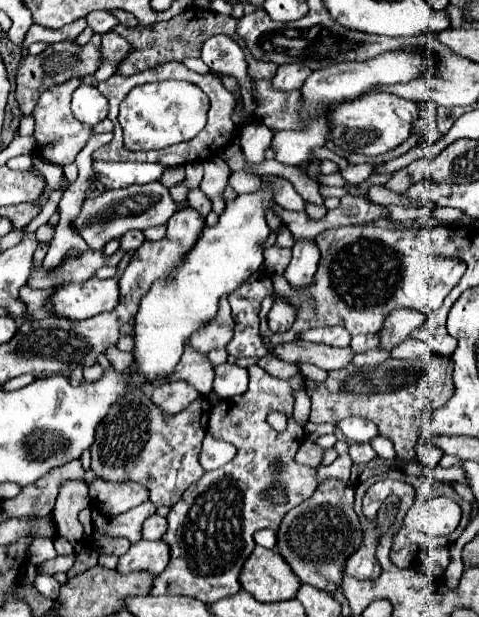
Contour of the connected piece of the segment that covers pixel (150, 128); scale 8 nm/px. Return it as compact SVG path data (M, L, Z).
M165 80L155 84L141 84L125 96L119 108L119 122L123 128L123 144L127 150L161 150L171 144L179 144L183 140L191 140L197 136L209 112L207 94L193 86L191 82Z

